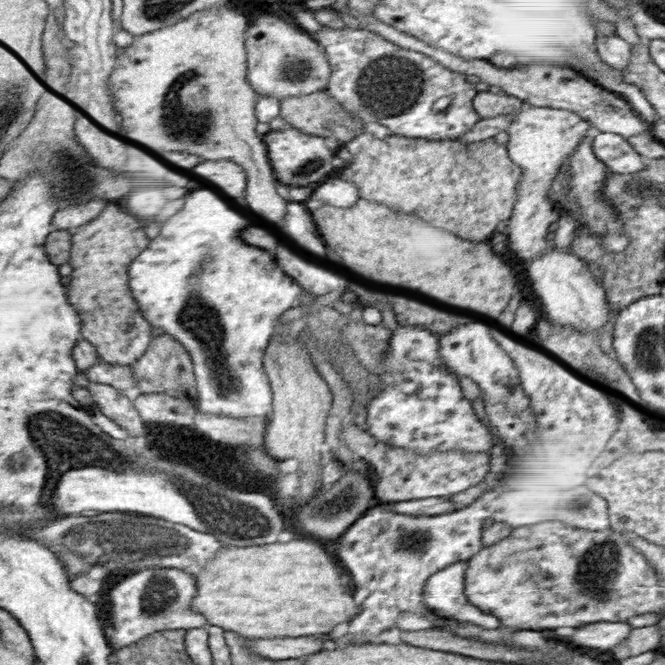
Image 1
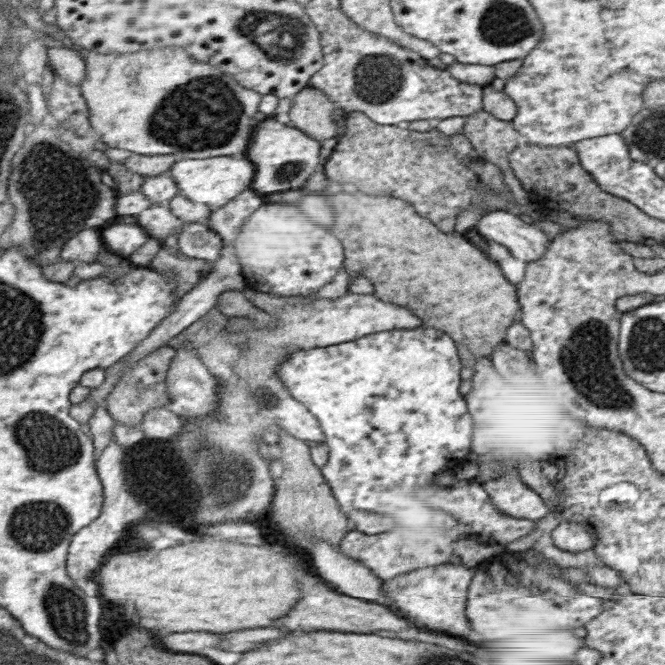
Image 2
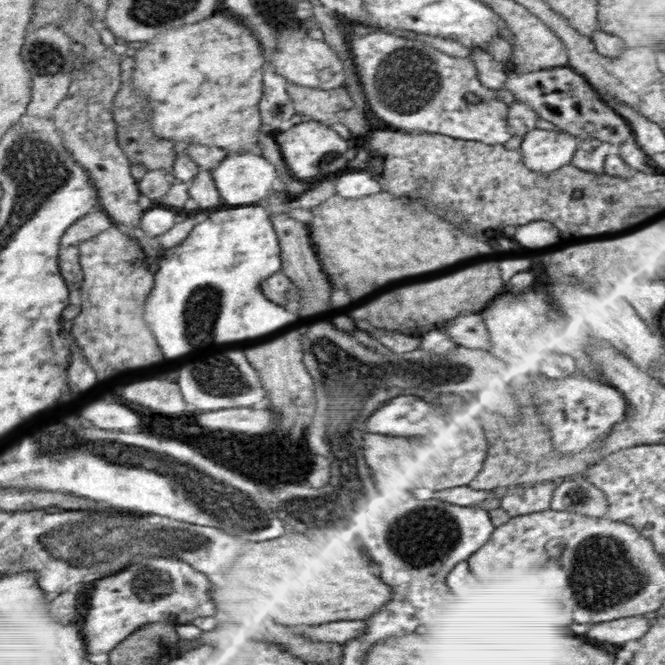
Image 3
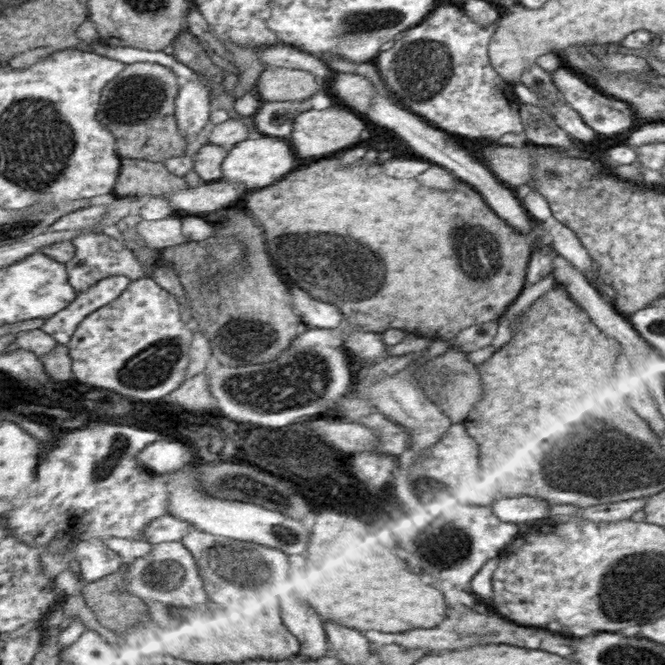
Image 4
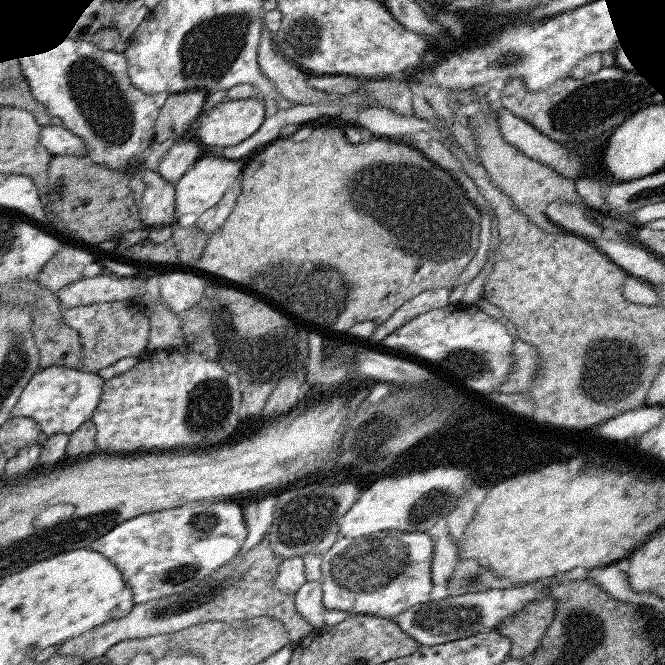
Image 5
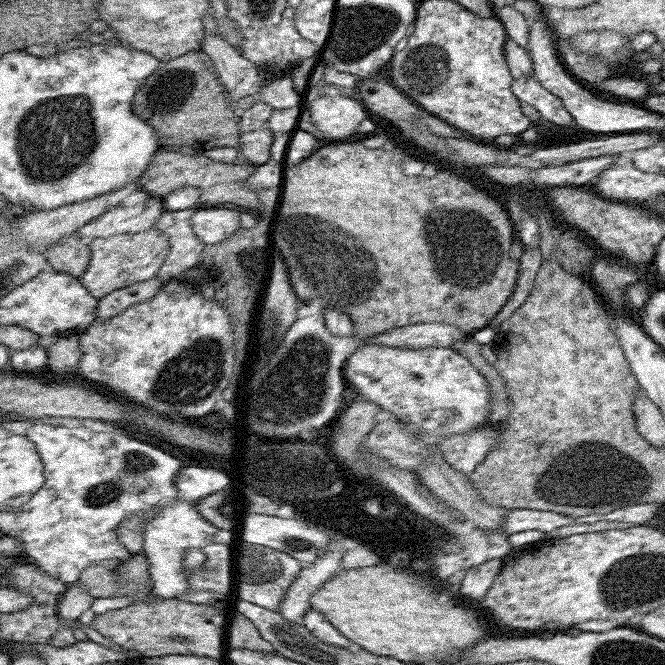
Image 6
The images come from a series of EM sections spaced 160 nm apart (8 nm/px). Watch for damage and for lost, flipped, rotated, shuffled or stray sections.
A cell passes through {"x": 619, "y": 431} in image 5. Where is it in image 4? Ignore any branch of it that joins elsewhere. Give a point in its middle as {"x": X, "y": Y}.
{"x": 522, "y": 509}

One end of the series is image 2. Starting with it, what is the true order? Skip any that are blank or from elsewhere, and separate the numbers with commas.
2, 1, 3, 4, 6, 5

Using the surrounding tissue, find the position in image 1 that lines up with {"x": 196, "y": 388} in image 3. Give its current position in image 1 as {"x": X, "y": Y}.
{"x": 213, "y": 399}

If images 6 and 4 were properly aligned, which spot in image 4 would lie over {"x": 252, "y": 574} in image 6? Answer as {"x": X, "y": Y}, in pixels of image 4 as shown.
{"x": 258, "y": 582}

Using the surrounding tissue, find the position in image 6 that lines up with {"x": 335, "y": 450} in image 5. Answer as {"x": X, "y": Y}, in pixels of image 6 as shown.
{"x": 257, "y": 467}

